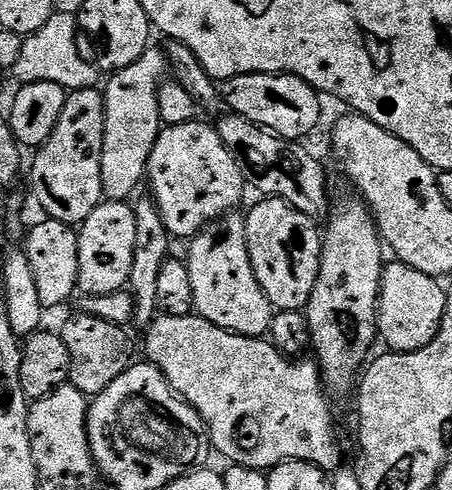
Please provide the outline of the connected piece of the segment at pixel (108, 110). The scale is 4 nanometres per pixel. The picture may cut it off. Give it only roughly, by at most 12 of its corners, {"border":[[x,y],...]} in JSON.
{"border":[[149,46],[107,77],[104,200],[145,183],[170,65]]}

